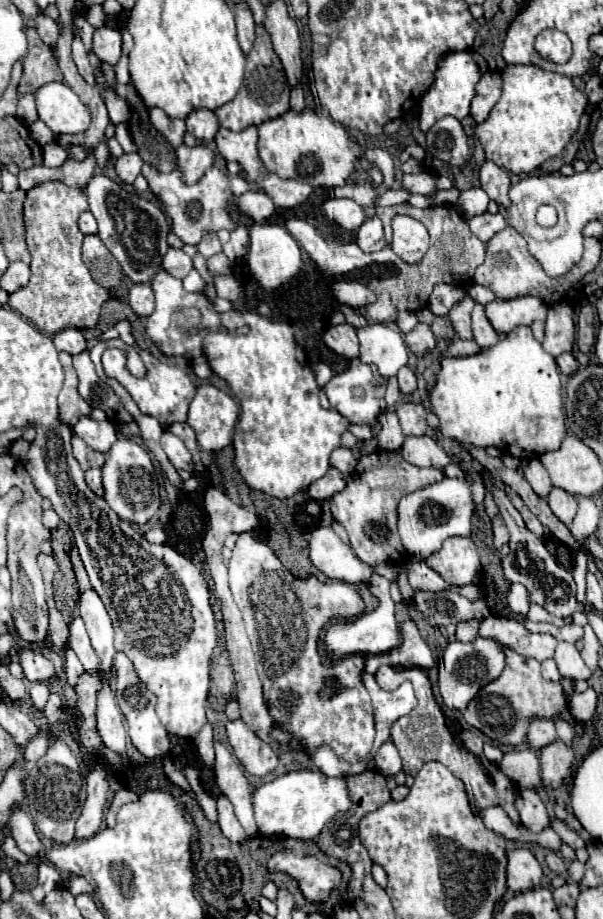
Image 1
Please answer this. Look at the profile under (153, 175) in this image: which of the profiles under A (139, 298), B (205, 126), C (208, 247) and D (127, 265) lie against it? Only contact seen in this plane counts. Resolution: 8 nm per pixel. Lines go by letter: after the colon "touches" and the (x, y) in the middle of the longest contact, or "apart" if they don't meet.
A: apart
B: apart
C: touches (206, 233)
D: touches (165, 214)

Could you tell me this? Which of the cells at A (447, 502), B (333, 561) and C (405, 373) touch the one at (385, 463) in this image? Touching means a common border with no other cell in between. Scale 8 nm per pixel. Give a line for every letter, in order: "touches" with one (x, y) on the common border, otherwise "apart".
A: touches (397, 515)
B: touches (358, 557)
C: apart

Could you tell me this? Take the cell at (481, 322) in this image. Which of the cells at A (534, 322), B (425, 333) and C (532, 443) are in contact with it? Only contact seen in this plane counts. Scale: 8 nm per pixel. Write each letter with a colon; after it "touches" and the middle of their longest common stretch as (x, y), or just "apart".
A: touches (489, 321)
B: apart
C: touches (490, 345)

